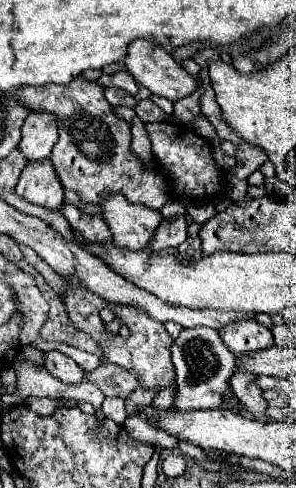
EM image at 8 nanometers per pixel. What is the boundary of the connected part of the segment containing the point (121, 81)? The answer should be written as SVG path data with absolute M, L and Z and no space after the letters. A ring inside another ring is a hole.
M120 71L120 73L114 73L114 75L102 75L98 79L98 83L102 87L106 87L106 89L108 87L118 87L118 89L124 89L126 93L130 93L130 95L136 95L138 93L138 83L126 71Z

